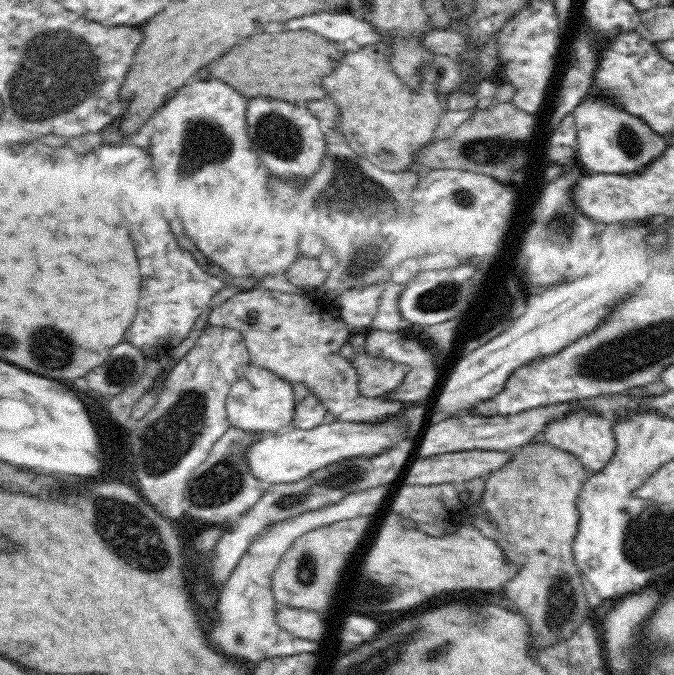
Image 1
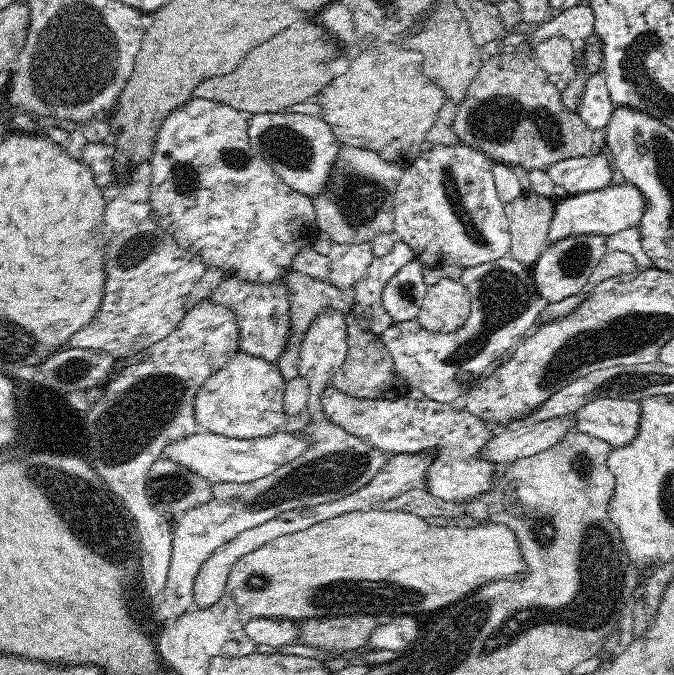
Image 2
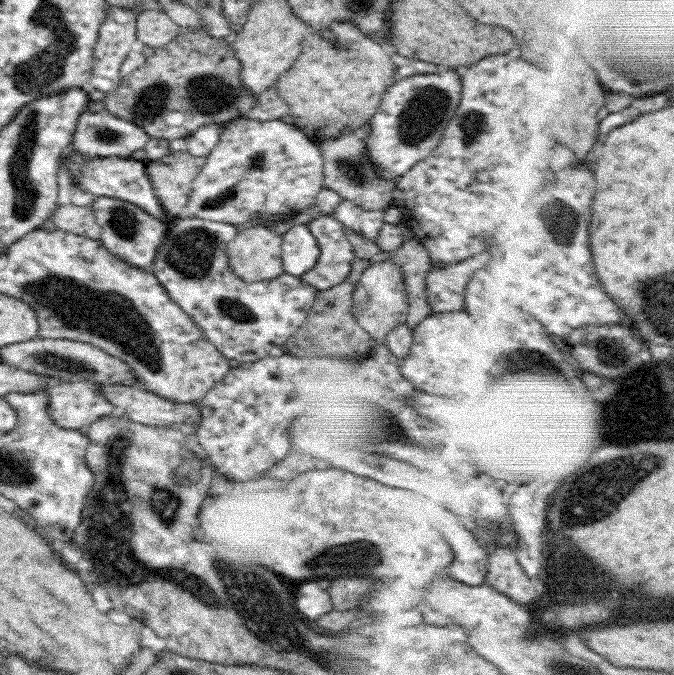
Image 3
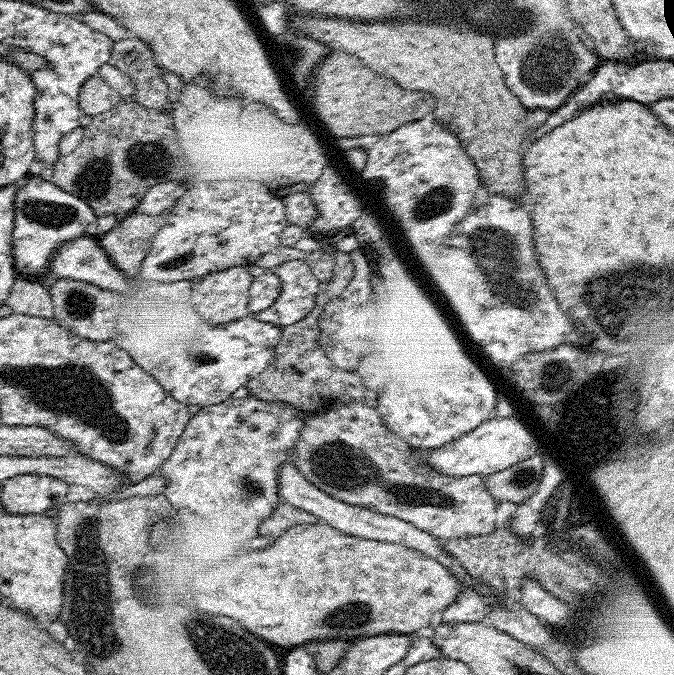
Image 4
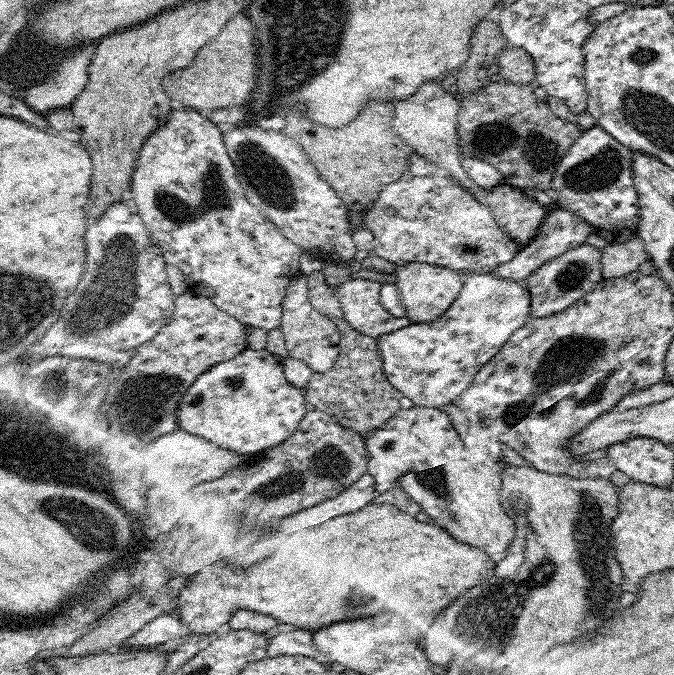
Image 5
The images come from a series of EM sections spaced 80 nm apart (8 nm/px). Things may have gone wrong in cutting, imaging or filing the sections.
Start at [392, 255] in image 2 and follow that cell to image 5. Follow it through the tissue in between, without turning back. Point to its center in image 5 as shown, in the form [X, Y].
[359, 299]

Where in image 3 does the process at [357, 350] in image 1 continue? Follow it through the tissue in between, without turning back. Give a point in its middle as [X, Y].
[330, 329]

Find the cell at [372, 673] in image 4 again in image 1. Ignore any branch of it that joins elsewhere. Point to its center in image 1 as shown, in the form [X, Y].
[303, 624]

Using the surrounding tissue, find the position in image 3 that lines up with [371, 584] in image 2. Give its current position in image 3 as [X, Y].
[335, 549]

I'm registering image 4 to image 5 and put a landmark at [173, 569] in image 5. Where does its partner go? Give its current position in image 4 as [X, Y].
[517, 544]

